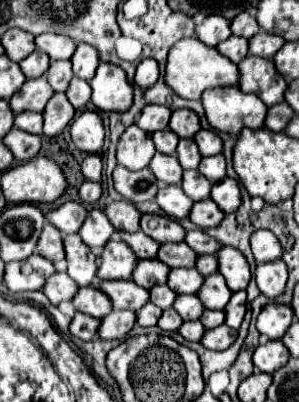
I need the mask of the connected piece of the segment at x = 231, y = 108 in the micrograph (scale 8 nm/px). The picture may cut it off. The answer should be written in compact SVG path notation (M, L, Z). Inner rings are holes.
M237 86L203 92L203 108L211 128L237 136L243 128L263 128L267 106L255 94L243 94Z

